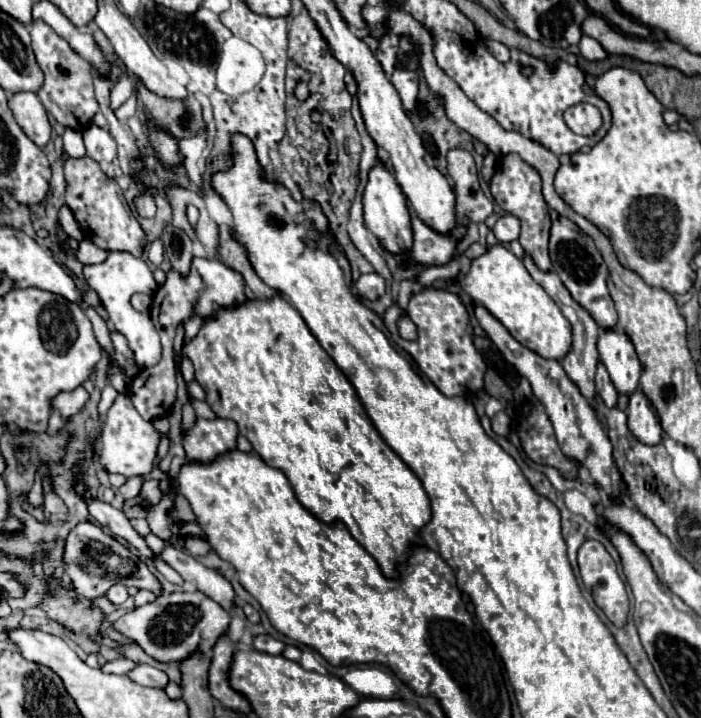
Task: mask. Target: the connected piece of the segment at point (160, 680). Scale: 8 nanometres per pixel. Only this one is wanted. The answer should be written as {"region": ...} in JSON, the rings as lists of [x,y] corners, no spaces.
{"region":[[[139,664],[135,670],[131,670],[127,674],[133,682],[137,684],[143,684],[143,686],[149,686],[149,688],[165,688],[169,684],[169,678],[163,670],[157,670],[153,666],[147,666],[147,664]]]}

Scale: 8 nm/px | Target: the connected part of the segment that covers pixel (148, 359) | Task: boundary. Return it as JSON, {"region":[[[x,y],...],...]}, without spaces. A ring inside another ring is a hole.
{"region":[[[109,252],[105,262],[85,264],[83,266],[83,276],[85,276],[87,284],[99,294],[101,304],[109,312],[109,320],[113,320],[115,328],[129,340],[129,346],[135,352],[137,364],[141,368],[157,364],[157,360],[161,358],[161,342],[159,342],[157,330],[155,330],[149,314],[137,312],[129,302],[131,296],[137,294],[137,292],[143,292],[143,294],[151,296],[157,290],[157,282],[153,280],[153,274],[151,274],[147,262],[143,258],[137,258],[137,256],[129,254],[129,252]]]}

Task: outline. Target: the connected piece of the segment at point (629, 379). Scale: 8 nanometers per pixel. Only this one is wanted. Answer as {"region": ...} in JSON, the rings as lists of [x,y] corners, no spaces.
{"region":[[[605,330],[597,342],[601,362],[605,364],[613,386],[619,394],[631,396],[639,388],[641,362],[629,336],[615,330]]]}

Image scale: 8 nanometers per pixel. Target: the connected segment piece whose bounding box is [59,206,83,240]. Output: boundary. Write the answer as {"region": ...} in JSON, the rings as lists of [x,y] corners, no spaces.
{"region":[[[63,206],[59,210],[59,222],[61,222],[63,230],[69,234],[69,238],[75,238],[75,240],[81,240],[83,238],[83,232],[81,232],[81,228],[79,228],[73,212],[67,206]]]}

